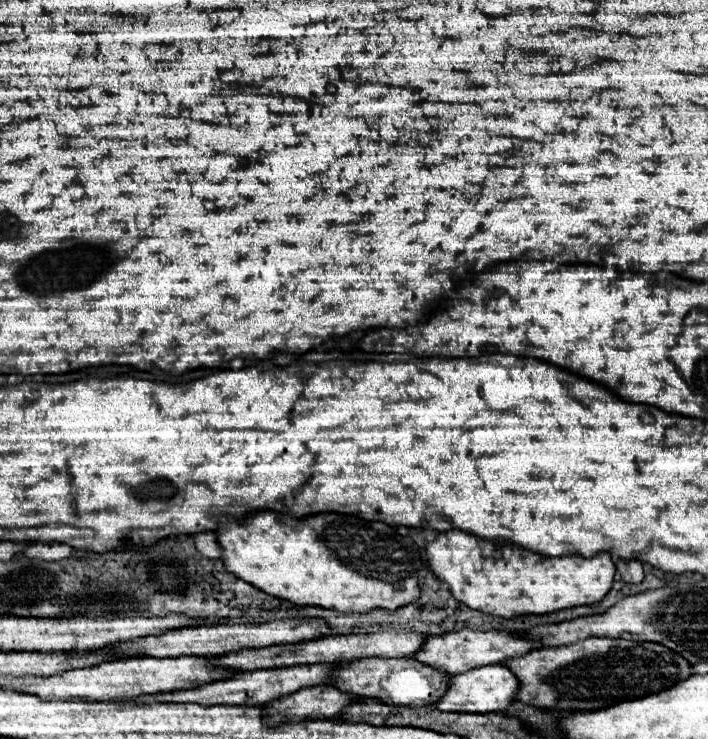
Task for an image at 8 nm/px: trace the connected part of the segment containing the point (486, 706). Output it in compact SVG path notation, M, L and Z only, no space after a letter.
M493 664L469 670L465 674L455 674L455 680L451 680L451 692L435 704L435 708L445 712L505 712L519 694L519 680L517 676L505 666L505 664Z

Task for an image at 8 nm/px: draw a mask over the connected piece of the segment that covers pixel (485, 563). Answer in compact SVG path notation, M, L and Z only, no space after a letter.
M455 528L439 532L437 538L425 546L425 550L429 568L449 586L455 600L501 618L513 618L519 614L549 614L559 608L599 602L609 592L615 576L615 564L607 552L593 558L545 558L541 554L505 544L503 558L495 558L493 542Z

